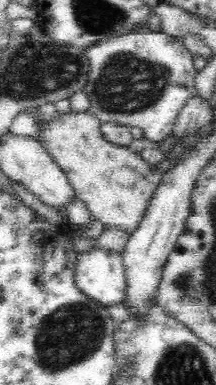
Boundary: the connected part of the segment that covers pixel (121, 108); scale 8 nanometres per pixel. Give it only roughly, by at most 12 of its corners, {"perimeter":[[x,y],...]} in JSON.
{"perimeter":[[150,31],[85,51],[88,113],[155,145],[195,96],[194,56]]}

